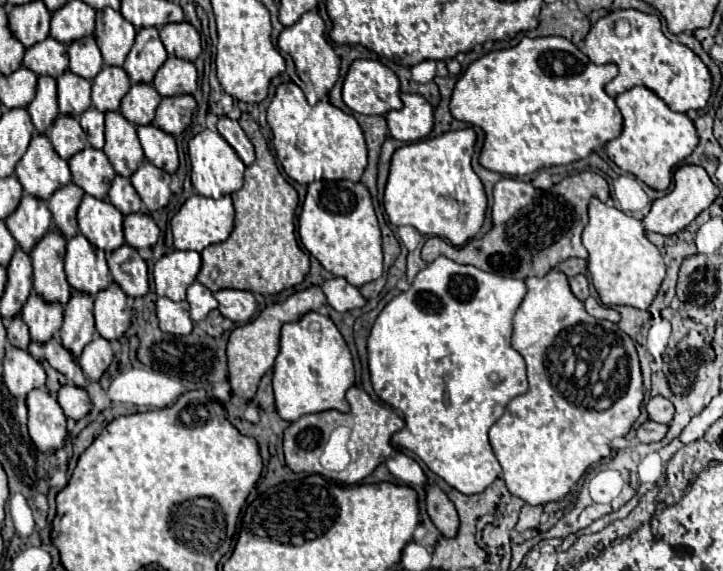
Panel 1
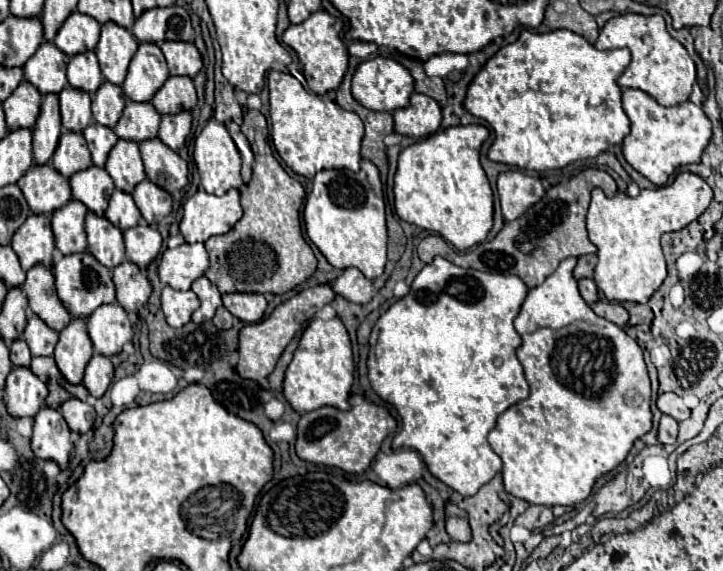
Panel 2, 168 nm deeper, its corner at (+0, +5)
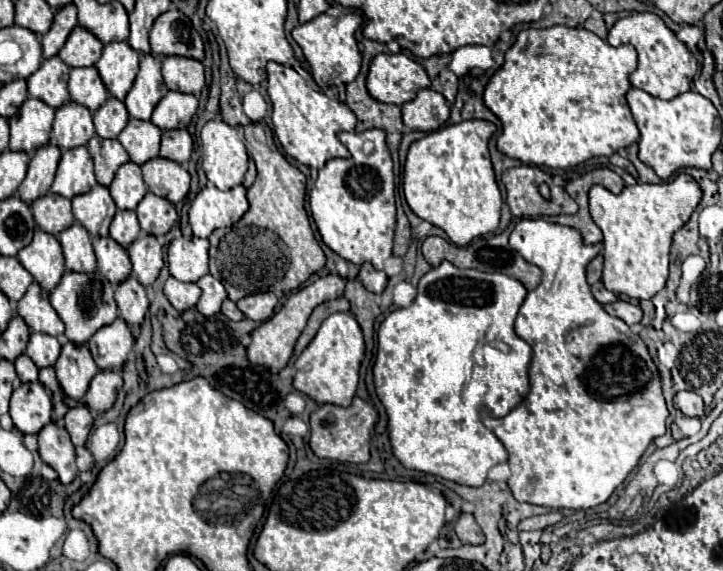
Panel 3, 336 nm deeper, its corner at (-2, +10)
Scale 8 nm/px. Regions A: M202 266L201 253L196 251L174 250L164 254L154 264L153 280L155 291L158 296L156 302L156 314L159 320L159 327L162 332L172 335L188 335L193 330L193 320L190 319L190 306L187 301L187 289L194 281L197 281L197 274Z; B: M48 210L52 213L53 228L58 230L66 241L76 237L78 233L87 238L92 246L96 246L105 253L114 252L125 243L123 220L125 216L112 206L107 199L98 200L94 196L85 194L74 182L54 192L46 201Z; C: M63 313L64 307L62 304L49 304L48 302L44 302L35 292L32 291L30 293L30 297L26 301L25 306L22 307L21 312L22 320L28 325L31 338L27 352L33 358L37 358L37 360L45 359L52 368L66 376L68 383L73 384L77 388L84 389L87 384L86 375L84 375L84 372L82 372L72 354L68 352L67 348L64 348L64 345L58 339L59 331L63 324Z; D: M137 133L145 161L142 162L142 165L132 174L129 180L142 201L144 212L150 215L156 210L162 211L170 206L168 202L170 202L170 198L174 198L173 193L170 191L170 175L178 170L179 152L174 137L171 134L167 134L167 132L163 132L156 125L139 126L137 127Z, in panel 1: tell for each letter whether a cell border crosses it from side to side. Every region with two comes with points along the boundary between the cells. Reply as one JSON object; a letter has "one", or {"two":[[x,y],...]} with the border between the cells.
{"A":{"two":[[158,297],[164,296],[175,301],[186,300]]},"B":{"two":[[84,193],[76,210],[76,222],[79,232]]},"C":{"two":[[57,337],[53,336],[44,343],[31,342]]},"D":{"two":[[145,161],[147,160],[163,169],[169,175]]}}

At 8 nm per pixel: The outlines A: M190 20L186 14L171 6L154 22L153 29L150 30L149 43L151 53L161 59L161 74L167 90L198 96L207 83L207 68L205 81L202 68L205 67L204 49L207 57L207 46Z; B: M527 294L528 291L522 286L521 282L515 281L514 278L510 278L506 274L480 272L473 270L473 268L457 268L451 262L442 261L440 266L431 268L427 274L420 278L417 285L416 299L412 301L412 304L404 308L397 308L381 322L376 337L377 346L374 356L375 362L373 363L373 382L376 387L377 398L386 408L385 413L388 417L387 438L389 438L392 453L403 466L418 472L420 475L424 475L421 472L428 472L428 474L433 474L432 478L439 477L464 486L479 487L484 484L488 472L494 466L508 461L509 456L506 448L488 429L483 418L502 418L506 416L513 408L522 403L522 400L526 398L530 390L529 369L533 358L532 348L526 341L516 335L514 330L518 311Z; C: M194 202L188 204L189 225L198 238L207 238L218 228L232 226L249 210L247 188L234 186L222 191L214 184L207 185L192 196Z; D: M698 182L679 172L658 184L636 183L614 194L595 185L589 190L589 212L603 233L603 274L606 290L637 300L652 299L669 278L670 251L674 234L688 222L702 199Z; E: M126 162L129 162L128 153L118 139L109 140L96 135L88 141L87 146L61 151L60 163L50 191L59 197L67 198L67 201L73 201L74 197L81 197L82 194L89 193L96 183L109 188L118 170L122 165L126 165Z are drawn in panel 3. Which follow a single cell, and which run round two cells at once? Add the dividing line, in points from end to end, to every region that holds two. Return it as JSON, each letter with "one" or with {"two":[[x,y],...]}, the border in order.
{"A":{"two":[[161,59],[164,56],[181,56],[191,57],[203,63]]},"B":"one","C":"one","D":"one","E":{"two":[[87,146],[86,149],[92,162],[93,173],[97,182]]}}

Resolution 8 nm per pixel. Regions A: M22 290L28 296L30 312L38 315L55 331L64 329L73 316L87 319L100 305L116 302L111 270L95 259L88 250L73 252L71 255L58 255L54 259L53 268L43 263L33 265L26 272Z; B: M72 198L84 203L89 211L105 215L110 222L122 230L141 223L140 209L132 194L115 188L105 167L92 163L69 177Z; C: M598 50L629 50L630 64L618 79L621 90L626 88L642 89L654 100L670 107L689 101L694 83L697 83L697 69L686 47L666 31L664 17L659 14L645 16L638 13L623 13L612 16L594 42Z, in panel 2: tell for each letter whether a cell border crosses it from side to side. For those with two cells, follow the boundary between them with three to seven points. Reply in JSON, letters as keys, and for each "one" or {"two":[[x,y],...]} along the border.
{"A":{"two":[[53,268],[55,291],[72,316]]},"B":{"two":[[114,187],[108,200],[103,213]]},"C":"one"}

